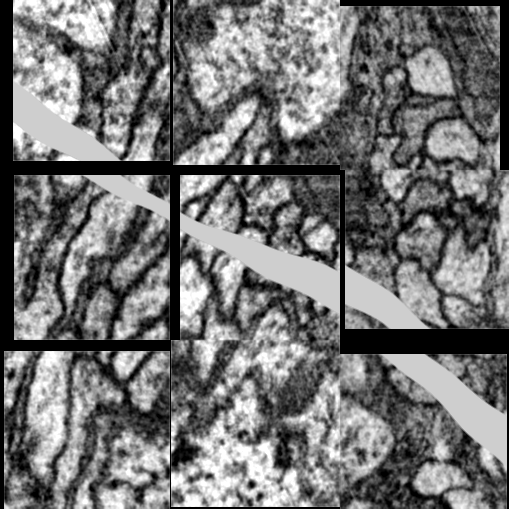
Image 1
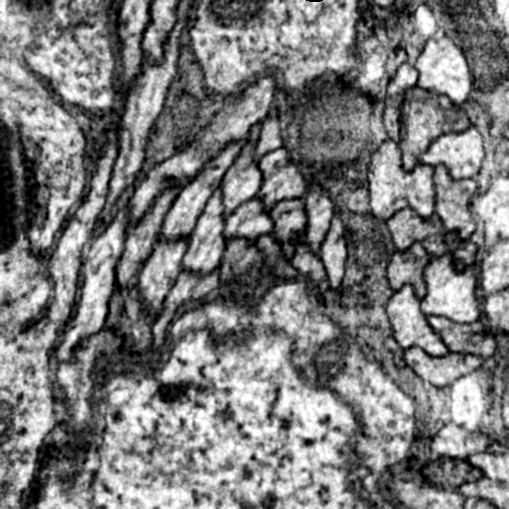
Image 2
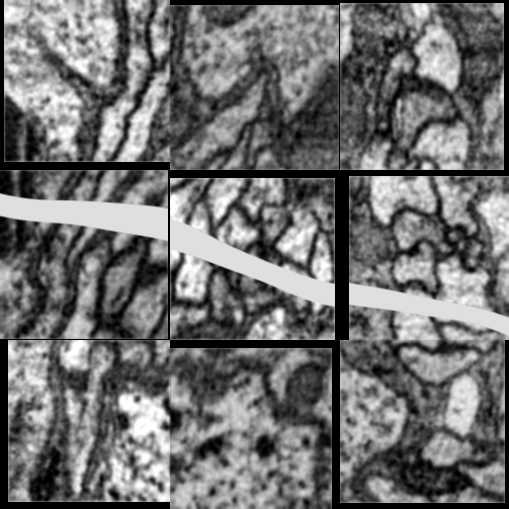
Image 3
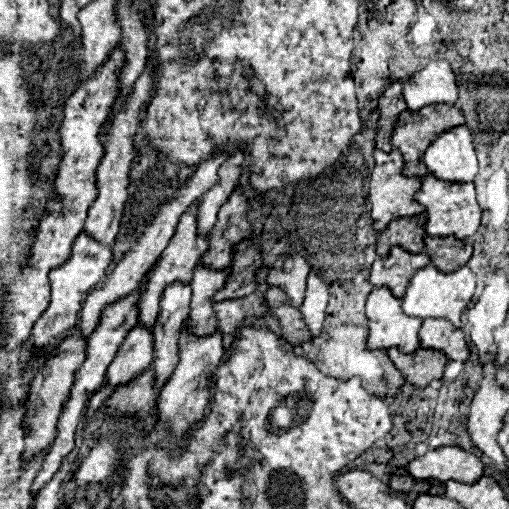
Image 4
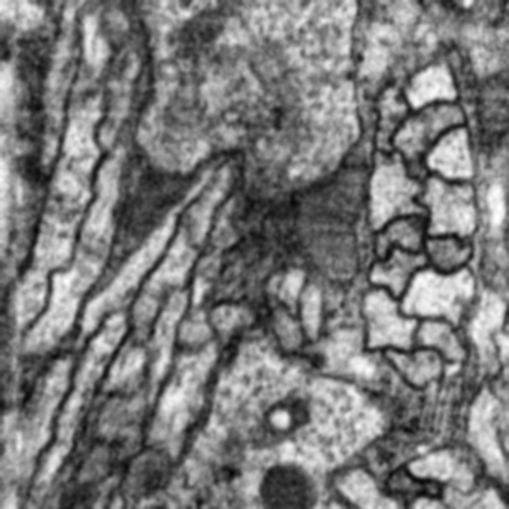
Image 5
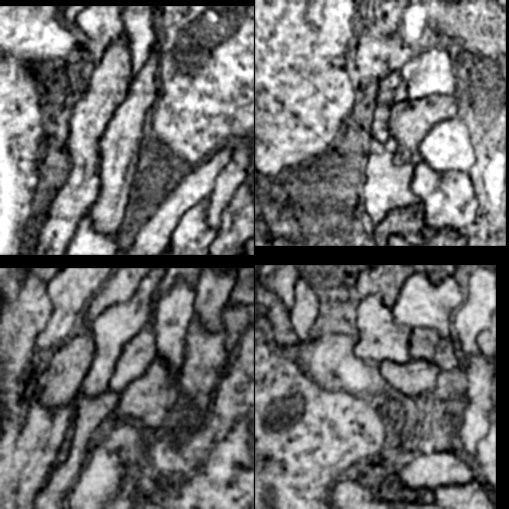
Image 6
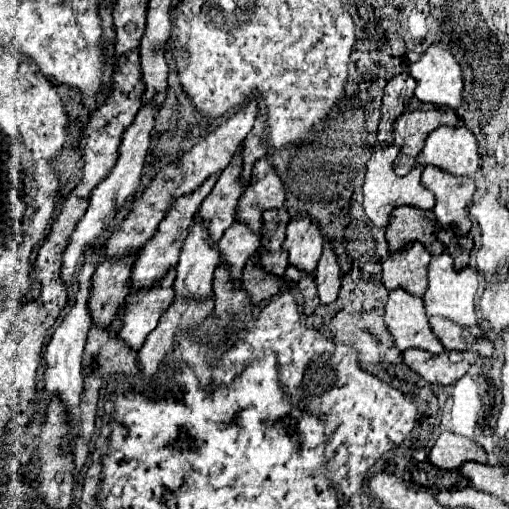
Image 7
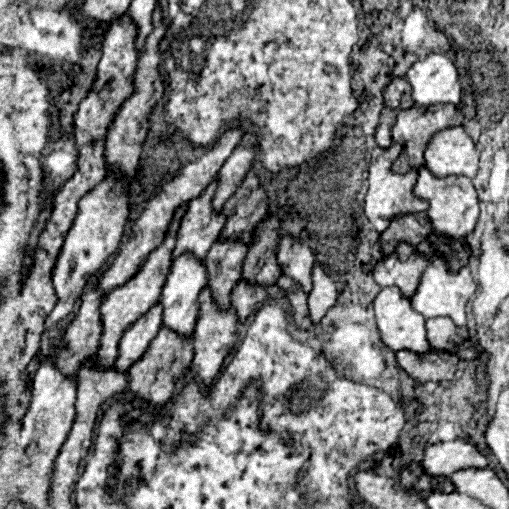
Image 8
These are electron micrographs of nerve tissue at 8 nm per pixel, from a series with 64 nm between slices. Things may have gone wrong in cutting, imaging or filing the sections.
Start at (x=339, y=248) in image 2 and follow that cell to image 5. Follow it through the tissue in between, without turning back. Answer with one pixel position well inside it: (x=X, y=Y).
(x=311, y=299)

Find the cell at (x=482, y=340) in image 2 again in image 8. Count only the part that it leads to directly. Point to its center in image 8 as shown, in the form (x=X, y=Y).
(x=442, y=335)

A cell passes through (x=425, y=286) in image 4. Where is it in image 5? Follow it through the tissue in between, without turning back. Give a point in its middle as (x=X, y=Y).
(x=443, y=296)

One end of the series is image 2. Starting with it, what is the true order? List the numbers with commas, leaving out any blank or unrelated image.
2, 3, 7, 1, 8, 6, 4, 5

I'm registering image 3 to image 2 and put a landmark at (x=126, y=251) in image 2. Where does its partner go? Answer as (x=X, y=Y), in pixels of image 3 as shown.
(x=122, y=260)

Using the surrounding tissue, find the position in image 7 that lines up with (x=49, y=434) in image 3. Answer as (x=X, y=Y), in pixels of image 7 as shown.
(x=39, y=437)

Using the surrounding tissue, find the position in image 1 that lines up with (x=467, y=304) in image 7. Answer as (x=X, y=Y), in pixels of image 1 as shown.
(x=481, y=282)

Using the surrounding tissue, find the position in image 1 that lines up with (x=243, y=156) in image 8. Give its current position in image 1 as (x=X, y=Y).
(x=252, y=140)

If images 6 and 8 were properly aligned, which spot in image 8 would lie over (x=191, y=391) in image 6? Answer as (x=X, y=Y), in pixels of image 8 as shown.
(x=192, y=378)

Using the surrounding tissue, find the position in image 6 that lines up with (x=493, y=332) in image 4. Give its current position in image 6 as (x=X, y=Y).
(x=479, y=342)

